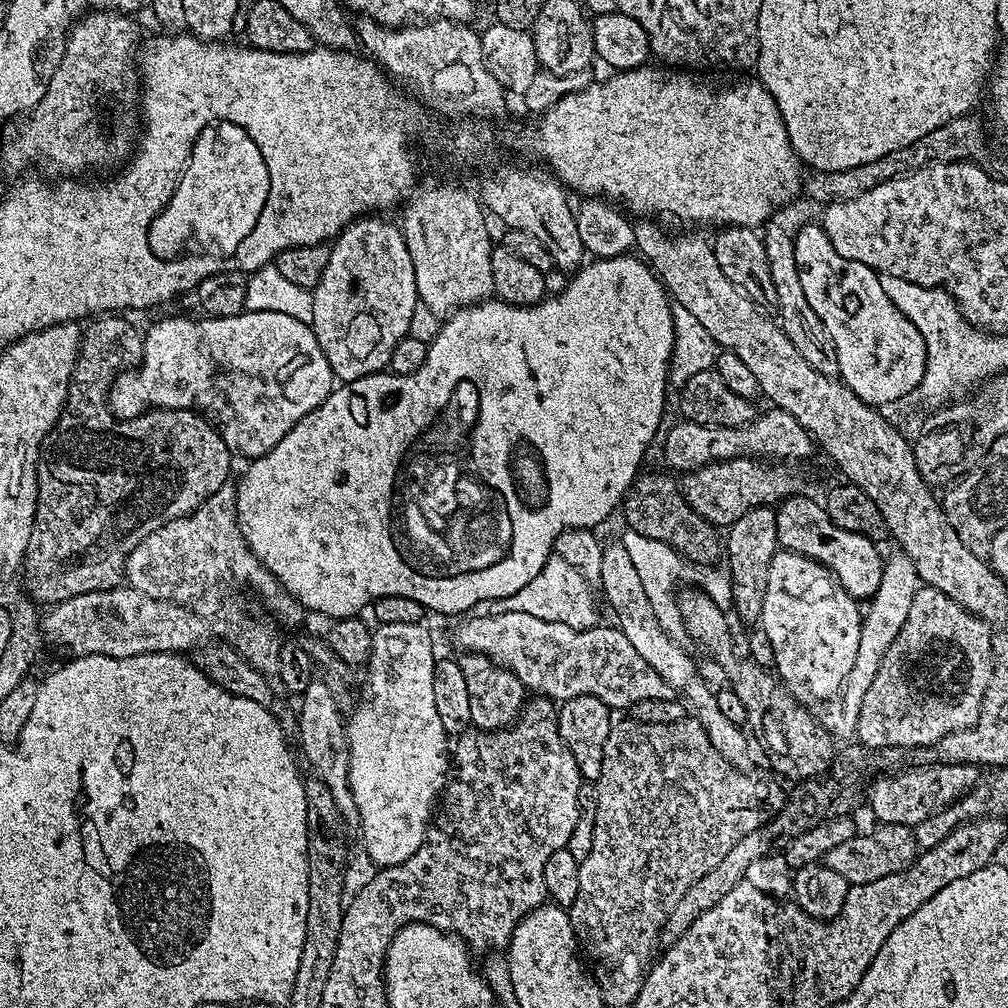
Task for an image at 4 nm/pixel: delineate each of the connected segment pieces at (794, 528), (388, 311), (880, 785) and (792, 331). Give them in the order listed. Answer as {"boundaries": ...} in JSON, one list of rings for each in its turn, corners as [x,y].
{"boundaries":[[[[801,494],[780,501],[776,508],[776,525],[776,543],[781,549],[817,560],[832,572],[837,582],[855,596],[857,601],[867,601],[878,590],[878,582],[882,582],[885,557],[880,556],[876,549],[879,548],[877,541],[862,534],[850,534],[850,530],[834,526],[819,499],[811,500],[808,494]]],[[[379,215],[353,220],[330,247],[330,262],[322,282],[311,289],[314,318],[311,330],[337,381],[372,376],[388,368],[394,346],[408,335],[417,304],[414,262],[406,250],[404,233]]],[[[932,762],[929,768],[912,768],[909,772],[904,771],[881,774],[867,785],[868,804],[880,824],[921,824],[923,820],[930,818],[930,814],[950,806],[955,800],[965,796],[982,779],[981,769],[975,764]]],[[[769,223],[763,229],[762,235],[766,246],[766,258],[770,262],[770,278],[774,278],[776,291],[774,307],[780,311],[780,316],[778,315],[780,328],[786,334],[786,338],[794,342],[794,350],[798,350],[798,354],[802,354],[802,358],[806,358],[806,362],[810,362],[810,366],[818,370],[818,374],[839,377],[838,354],[834,350],[834,342],[830,334],[826,334],[826,326],[822,318],[818,318],[810,302],[806,302],[806,293],[802,291],[802,282],[798,279],[798,262],[794,262],[793,233],[787,232],[782,225],[776,223]]]]}

